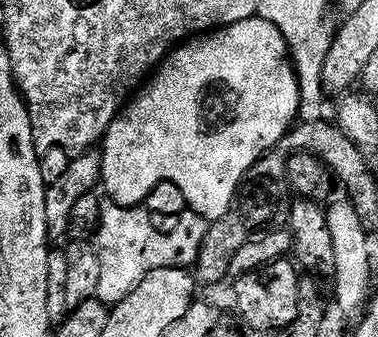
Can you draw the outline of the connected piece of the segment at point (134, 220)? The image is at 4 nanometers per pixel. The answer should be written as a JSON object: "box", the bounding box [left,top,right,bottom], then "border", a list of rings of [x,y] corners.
{"box":[95,202,210,305],"border":[[[115,202],[102,206],[101,224],[95,240],[95,246],[99,253],[100,270],[97,298],[102,303],[116,305],[119,301],[123,301],[133,292],[135,285],[139,285],[139,281],[143,281],[143,277],[147,277],[147,273],[151,273],[155,269],[169,269],[170,267],[189,269],[196,264],[203,241],[209,232],[210,220],[196,215],[194,211],[187,210],[180,216],[177,224],[181,224],[174,231],[160,231],[153,222],[155,222],[154,216],[141,207],[120,207]]]}

